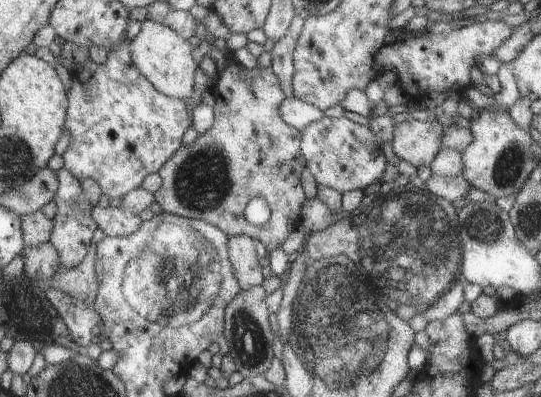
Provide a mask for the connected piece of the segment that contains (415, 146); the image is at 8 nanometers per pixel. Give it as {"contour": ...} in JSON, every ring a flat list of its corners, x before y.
{"contour":[[407,119,396,123,392,127,392,152,415,168,429,165,441,149,442,127,440,119,431,122]]}

